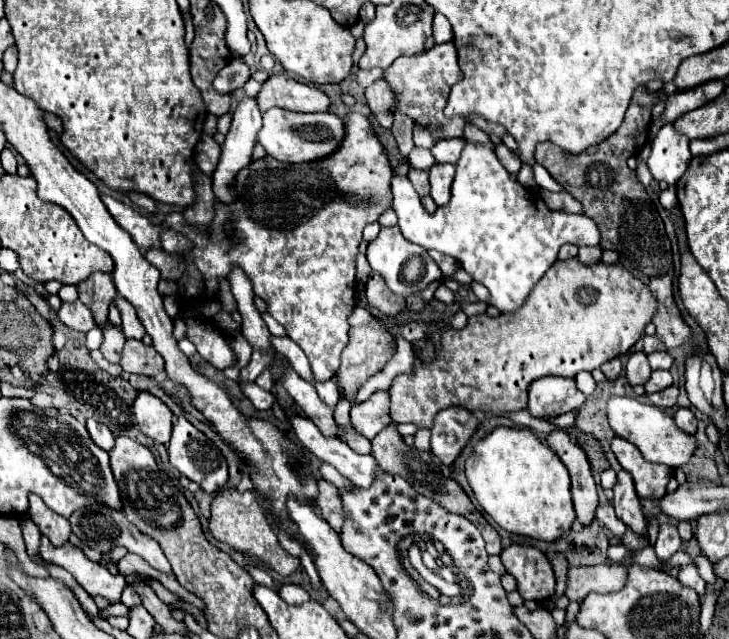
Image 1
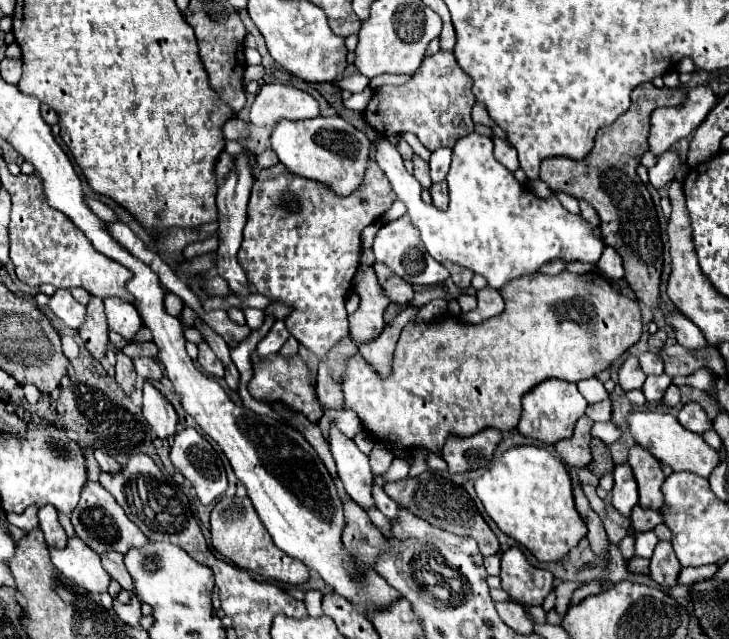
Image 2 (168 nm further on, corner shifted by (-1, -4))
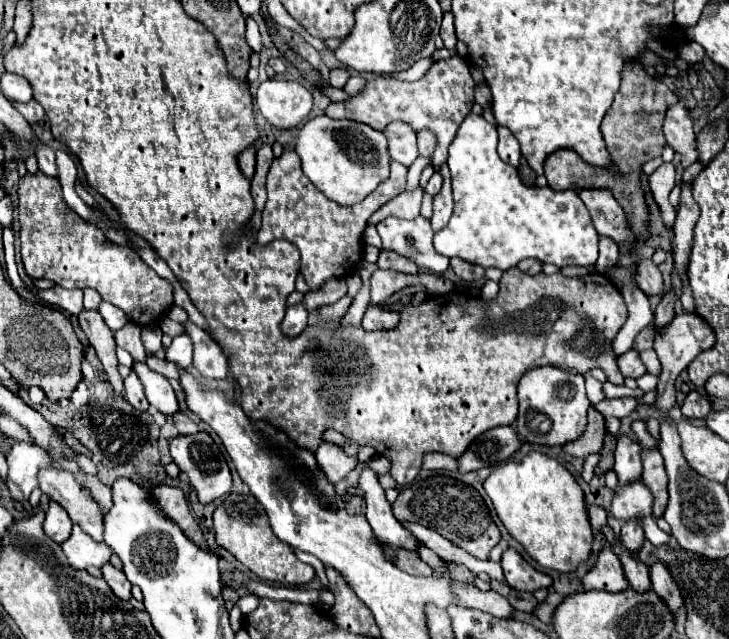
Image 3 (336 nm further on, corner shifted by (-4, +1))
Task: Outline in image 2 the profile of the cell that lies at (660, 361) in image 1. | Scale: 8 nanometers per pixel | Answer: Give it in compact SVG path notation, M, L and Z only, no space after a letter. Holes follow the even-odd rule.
M652 351L642 353L638 359L640 359L640 367L642 367L642 371L644 371L646 375L660 375L660 373L664 371L664 363L662 363L660 357L658 357L656 353L652 353Z

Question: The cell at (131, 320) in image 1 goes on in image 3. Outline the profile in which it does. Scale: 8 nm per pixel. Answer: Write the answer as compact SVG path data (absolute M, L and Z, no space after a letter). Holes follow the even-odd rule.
M101 302L99 312L101 312L101 316L103 316L105 324L107 324L107 326L109 326L113 332L121 330L121 328L123 328L123 326L129 322L129 316L127 316L123 310L119 310L117 306L109 304L109 302Z

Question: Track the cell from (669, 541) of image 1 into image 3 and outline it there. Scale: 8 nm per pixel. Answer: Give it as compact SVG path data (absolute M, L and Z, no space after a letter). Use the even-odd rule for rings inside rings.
M655 562L651 566L651 584L653 584L653 590L669 604L669 608L677 612L679 606L683 604L683 598L681 598L679 586L673 582L669 568L665 568L665 562Z

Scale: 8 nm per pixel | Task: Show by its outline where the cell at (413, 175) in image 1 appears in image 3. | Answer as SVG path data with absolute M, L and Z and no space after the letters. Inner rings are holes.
M417 132L417 144L419 144L419 154L431 158L435 150L435 140L431 132Z

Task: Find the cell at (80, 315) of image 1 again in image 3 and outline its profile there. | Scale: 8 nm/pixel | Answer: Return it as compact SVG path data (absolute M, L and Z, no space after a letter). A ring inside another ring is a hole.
M55 286L51 290L39 290L37 296L51 308L63 310L73 316L77 316L83 310L83 292L81 290L65 290L61 286Z

